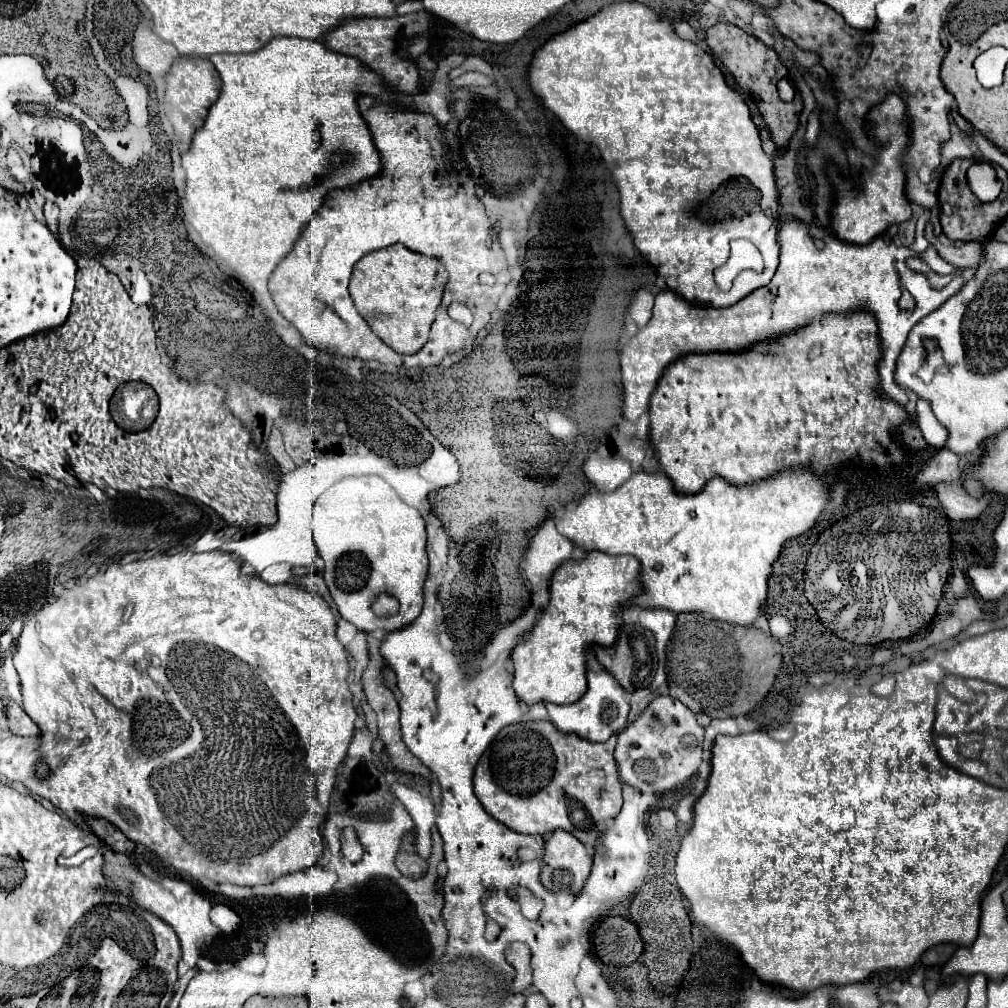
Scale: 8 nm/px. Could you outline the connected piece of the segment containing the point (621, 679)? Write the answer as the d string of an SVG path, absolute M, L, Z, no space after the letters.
M622 625L618 639L614 645L610 647L602 647L602 645L592 645L592 651L596 655L596 659L600 661L600 665L612 673L618 683L628 691L634 693L638 689L644 689L652 683L654 675L656 675L656 667L658 667L658 657L656 657L656 639L654 633L646 627L636 627L636 625Z

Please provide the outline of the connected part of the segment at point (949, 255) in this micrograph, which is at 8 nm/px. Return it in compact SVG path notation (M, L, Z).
M926 235L926 239L930 239L930 245L938 251L938 255L942 255L942 259L952 263L956 269L976 269L982 263L982 245L978 241L968 241L956 247L952 243L940 243L936 235Z

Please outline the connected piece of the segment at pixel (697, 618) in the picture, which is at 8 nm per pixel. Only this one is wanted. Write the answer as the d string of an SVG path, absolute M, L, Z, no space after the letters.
M700 613L678 615L666 657L670 695L690 711L704 711L714 719L740 717L752 711L766 697L780 669L780 649L772 637L754 627L710 621Z

